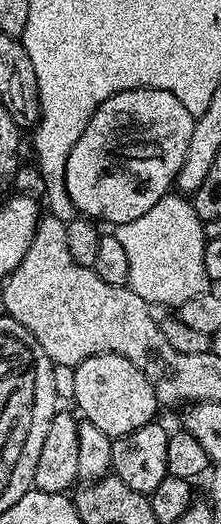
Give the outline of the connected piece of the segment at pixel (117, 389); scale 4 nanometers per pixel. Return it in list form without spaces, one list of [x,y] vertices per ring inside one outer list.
[[[93,355],[80,361],[73,368],[74,403],[82,410],[81,418],[100,429],[101,433],[113,441],[132,433],[132,429],[140,429],[151,422],[160,410],[160,404],[148,377],[119,355]]]

